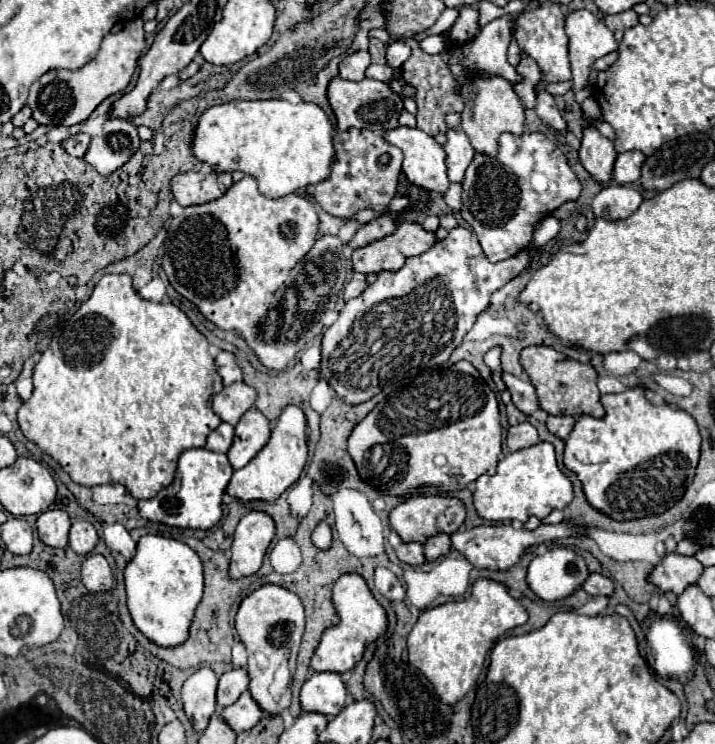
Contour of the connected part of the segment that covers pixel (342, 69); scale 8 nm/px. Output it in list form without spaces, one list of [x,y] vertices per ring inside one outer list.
[[[355,51],[339,63],[339,77],[349,81],[361,81],[365,77],[365,69],[369,67],[369,63],[371,61],[367,51]]]

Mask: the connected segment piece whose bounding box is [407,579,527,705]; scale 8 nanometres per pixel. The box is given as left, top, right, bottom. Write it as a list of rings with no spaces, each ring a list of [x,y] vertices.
[[[477,579],[467,599],[449,601],[445,605],[423,611],[407,637],[409,663],[429,679],[441,703],[455,705],[477,683],[493,643],[507,631],[525,623],[527,611],[517,599],[509,595],[503,583]]]

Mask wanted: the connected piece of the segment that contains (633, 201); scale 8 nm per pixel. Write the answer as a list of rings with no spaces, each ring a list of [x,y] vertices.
[[[609,185],[605,187],[591,203],[593,207],[593,215],[595,217],[605,217],[609,221],[617,221],[617,219],[625,219],[629,217],[633,211],[637,211],[637,207],[641,205],[643,197],[637,189],[629,187],[629,185]]]

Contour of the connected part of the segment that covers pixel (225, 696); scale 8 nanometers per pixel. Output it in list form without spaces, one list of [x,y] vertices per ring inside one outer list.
[[[233,669],[221,675],[219,687],[217,687],[217,705],[227,707],[233,705],[243,691],[247,691],[249,677],[243,669]]]

